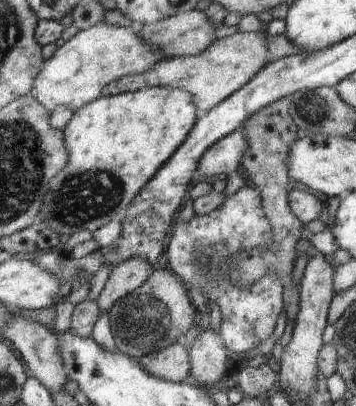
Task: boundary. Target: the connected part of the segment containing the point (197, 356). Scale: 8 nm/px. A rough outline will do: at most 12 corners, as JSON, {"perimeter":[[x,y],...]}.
{"perimeter":[[198,329],[188,351],[189,378],[220,381],[229,355],[219,333]]}

